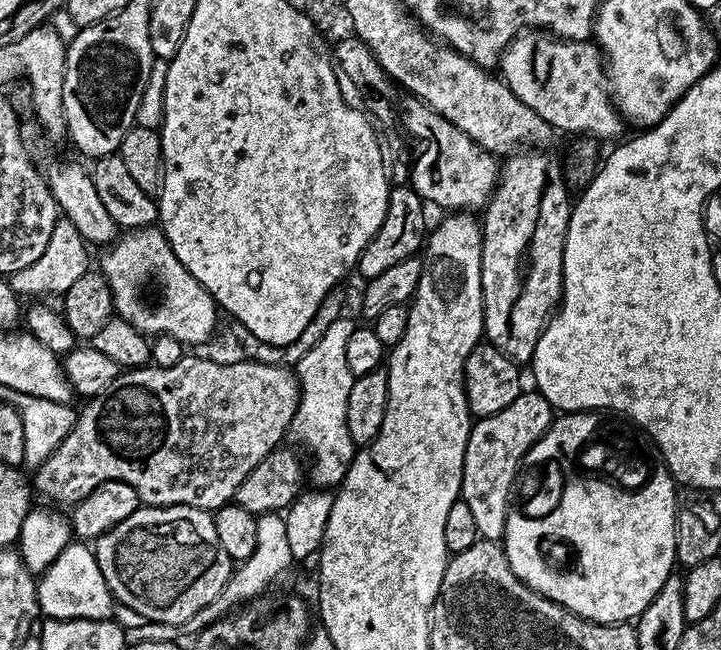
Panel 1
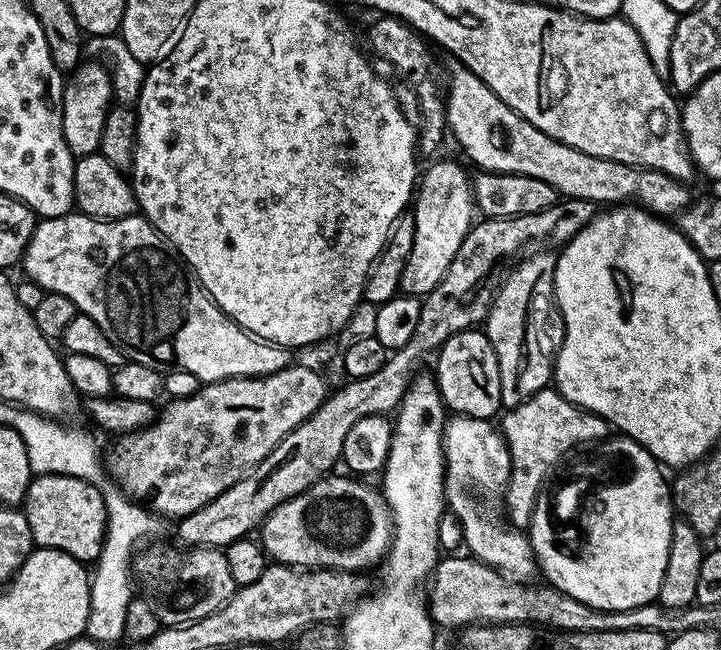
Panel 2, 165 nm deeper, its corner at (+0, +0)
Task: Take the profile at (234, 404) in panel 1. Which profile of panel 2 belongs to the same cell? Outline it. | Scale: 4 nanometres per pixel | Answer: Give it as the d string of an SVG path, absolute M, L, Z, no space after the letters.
M293 362L288 367L278 370L269 376L239 376L238 378L229 378L228 380L216 380L213 384L204 384L194 394L190 394L181 400L169 399L168 405L165 408L159 409L158 415L151 424L144 425L143 428L135 432L125 432L115 437L116 445L112 448L112 453L109 454L108 460L106 456L106 468L112 476L115 483L118 485L121 492L125 496L137 501L143 502L153 513L159 514L161 517L174 516L181 518L188 516L190 513L198 510L202 506L206 506L214 498L218 498L223 491L230 486L234 486L236 482L252 471L295 427L308 418L328 396L330 388L324 385L323 375L319 371L314 371L300 366Z

